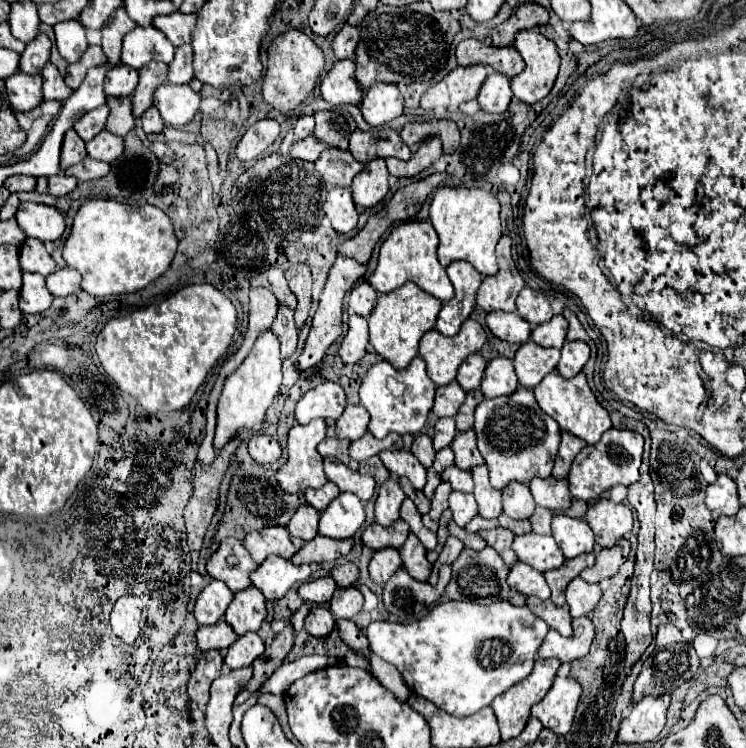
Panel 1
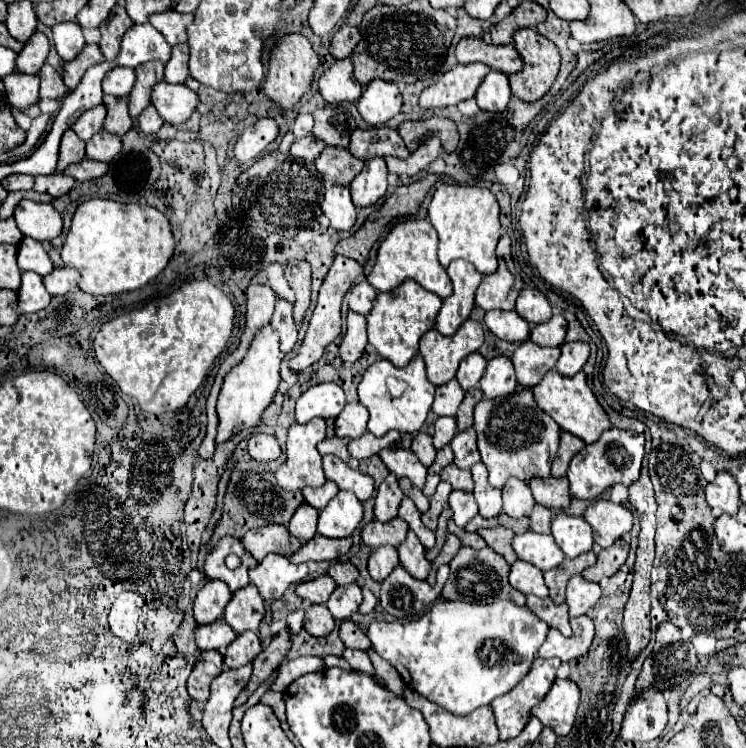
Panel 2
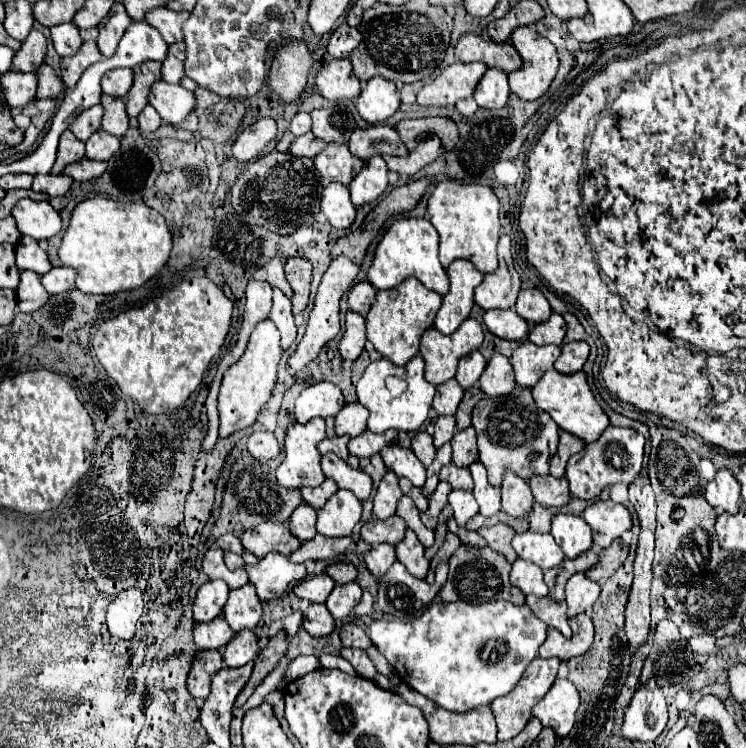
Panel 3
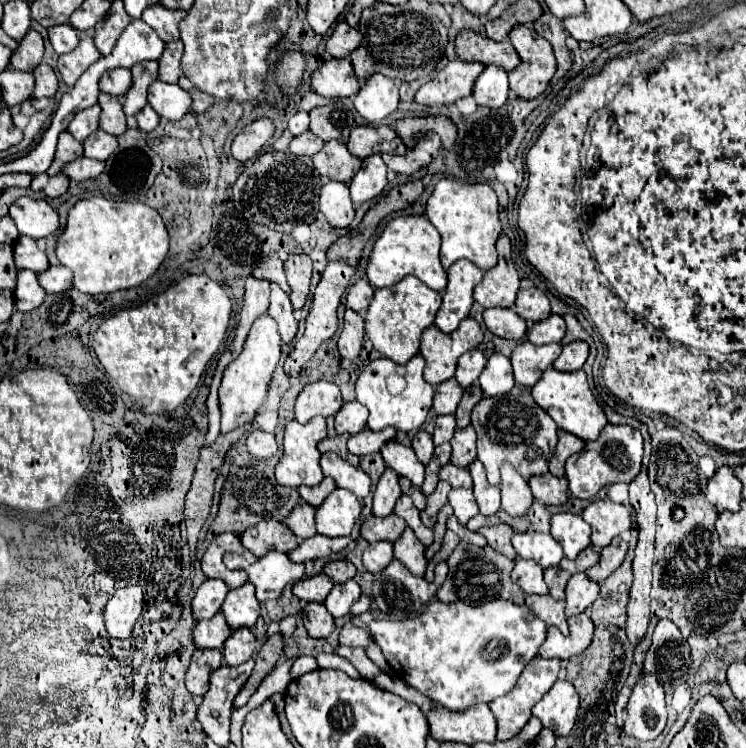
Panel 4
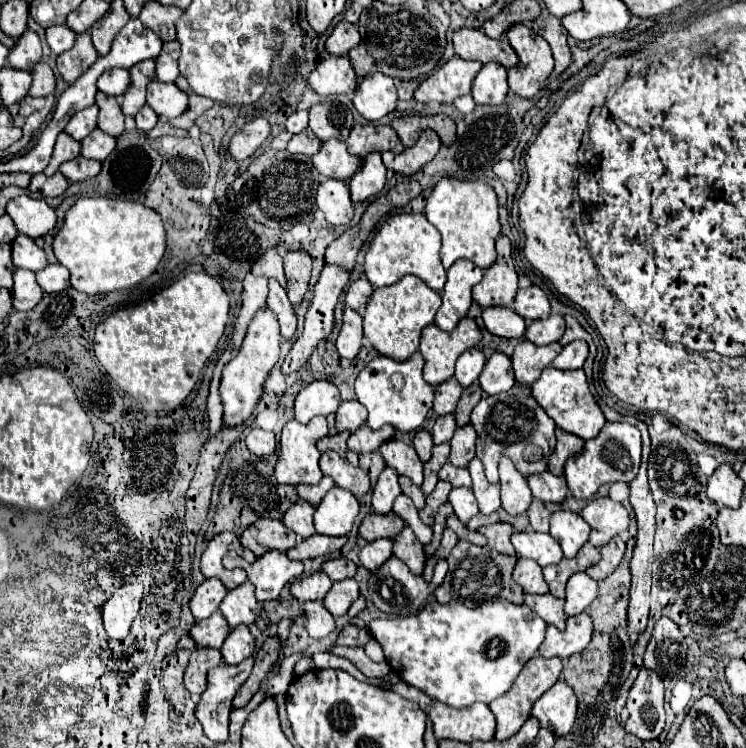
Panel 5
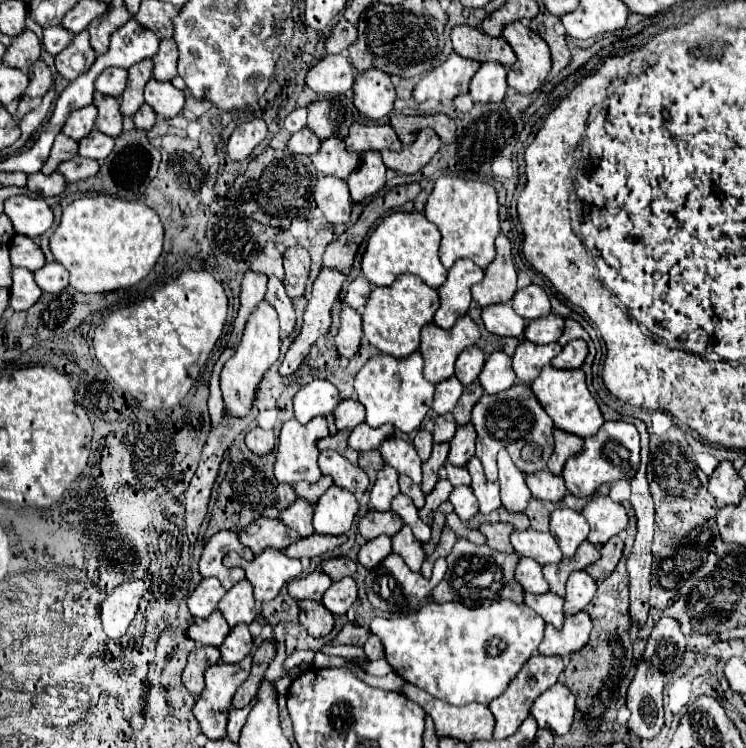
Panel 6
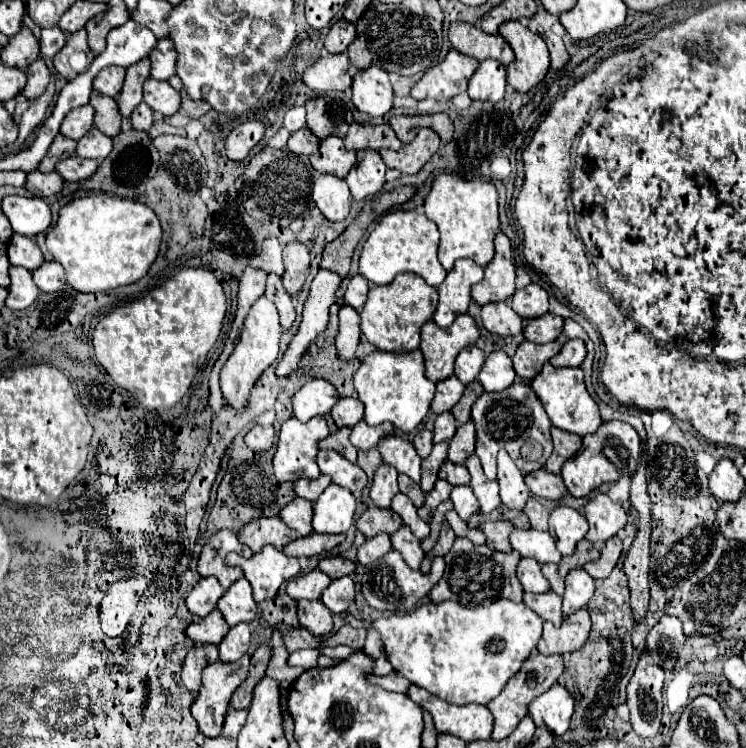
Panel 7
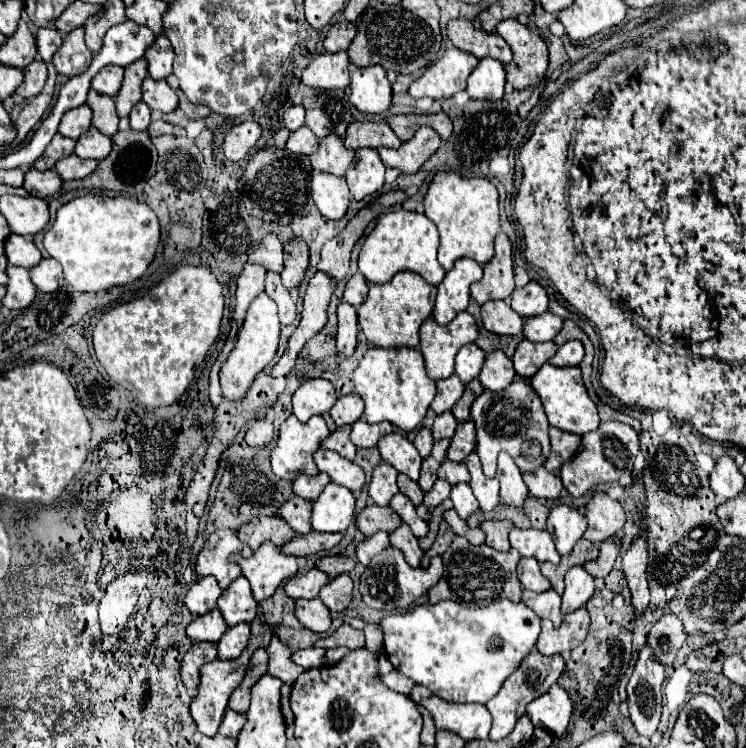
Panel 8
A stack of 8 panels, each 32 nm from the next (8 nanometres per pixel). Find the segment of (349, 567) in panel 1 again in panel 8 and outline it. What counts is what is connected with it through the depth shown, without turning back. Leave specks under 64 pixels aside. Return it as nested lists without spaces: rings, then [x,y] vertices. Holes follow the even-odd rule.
[[[324,556],[316,562],[316,566],[326,572],[330,578],[336,578],[340,574],[348,574],[354,568],[354,560],[346,556]]]

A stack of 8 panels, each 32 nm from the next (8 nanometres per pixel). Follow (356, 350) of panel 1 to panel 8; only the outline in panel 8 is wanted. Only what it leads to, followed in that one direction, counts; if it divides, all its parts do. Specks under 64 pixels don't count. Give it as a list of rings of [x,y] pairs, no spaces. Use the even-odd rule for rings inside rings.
[[[340,302],[338,304],[338,334],[336,334],[336,348],[342,356],[350,358],[356,350],[358,344],[358,316],[356,316],[356,308]]]

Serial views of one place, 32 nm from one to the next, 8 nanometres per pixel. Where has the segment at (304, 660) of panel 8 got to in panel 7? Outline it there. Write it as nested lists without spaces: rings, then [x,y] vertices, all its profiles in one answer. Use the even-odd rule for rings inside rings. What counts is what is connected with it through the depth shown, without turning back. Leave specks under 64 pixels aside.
[[[296,650],[296,652],[290,654],[288,664],[290,664],[290,666],[302,666],[304,670],[314,668],[318,654],[320,654],[320,650]]]

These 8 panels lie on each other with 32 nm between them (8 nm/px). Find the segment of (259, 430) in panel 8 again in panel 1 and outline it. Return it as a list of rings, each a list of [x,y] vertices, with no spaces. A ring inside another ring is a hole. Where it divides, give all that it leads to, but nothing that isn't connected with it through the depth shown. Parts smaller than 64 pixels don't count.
[[[254,434],[250,438],[248,450],[250,450],[250,456],[258,464],[274,464],[282,456],[282,450],[280,450],[278,440],[272,438],[272,436],[268,436],[268,434]]]

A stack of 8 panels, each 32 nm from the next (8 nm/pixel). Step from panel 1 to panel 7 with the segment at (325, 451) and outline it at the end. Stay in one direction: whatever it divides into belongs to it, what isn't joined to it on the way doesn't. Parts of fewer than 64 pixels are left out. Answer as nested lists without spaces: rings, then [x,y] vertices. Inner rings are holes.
[[[340,428],[336,434],[330,434],[328,438],[320,440],[320,444],[318,444],[318,446],[320,446],[322,450],[326,450],[326,448],[336,450],[336,452],[338,452],[338,454],[342,454],[344,458],[348,458],[350,462],[356,462],[356,448],[350,444],[348,434],[350,434],[350,430],[348,430],[348,428]]]

